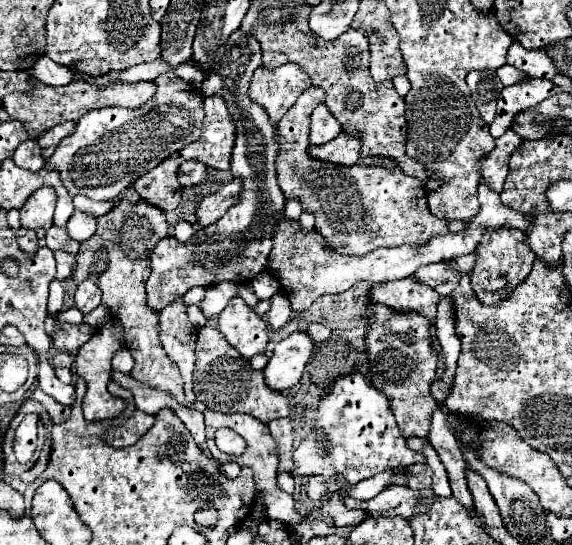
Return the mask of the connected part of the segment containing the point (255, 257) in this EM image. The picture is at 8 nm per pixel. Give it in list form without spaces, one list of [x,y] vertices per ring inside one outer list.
[[[236,30],[232,38],[228,38],[226,52],[222,60],[214,66],[214,70],[206,76],[200,86],[202,96],[220,94],[226,100],[226,106],[236,122],[236,146],[232,154],[232,176],[244,178],[244,190],[240,192],[240,200],[232,206],[218,222],[198,228],[192,242],[178,242],[176,238],[164,238],[156,244],[150,260],[152,274],[146,282],[148,306],[156,312],[164,310],[172,300],[182,298],[194,286],[214,286],[220,282],[248,282],[260,272],[266,270],[266,260],[272,248],[274,226],[284,212],[284,194],[276,180],[274,160],[278,154],[276,142],[276,126],[268,122],[268,116],[260,106],[252,106],[248,102],[248,78],[252,78],[254,70],[262,64],[260,44]]]

